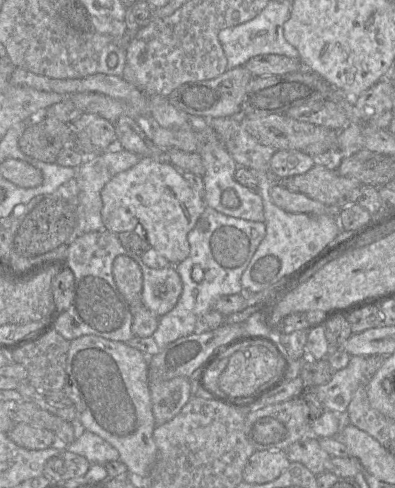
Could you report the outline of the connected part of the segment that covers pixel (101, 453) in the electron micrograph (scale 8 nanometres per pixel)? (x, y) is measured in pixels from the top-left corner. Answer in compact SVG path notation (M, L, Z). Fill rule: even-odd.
M78 425L76 439L64 450L85 457L90 464L104 466L107 462L119 460L119 453L111 444L92 432L78 429Z

